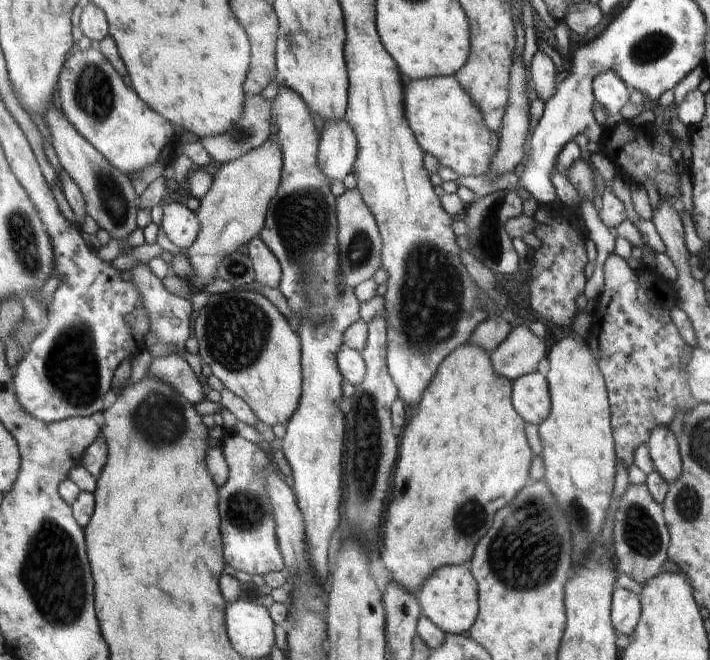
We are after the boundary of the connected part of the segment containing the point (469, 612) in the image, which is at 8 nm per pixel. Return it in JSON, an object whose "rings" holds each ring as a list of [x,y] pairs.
{"rings":[[[470,561],[460,565],[447,565],[436,570],[424,580],[422,588],[415,593],[422,614],[445,633],[464,634],[479,618],[479,585],[471,572]]]}

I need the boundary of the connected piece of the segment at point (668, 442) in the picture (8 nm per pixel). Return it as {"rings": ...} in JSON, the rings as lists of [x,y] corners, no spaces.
{"rings":[[[656,426],[646,445],[660,478],[666,484],[676,482],[683,475],[683,462],[680,462],[678,442],[676,436],[670,432],[670,427]]]}

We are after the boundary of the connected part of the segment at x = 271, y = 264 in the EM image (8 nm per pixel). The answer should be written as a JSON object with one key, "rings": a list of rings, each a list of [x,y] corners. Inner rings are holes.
{"rings":[[[260,235],[250,240],[248,252],[254,268],[252,285],[270,286],[270,288],[277,289],[280,286],[280,280],[283,278],[282,265],[275,253],[264,244]]]}

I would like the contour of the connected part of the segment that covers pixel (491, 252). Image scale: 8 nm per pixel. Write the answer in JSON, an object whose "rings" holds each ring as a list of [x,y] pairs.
{"rings":[[[498,190],[480,198],[478,202],[472,203],[471,206],[463,214],[463,219],[468,226],[468,236],[470,238],[470,254],[482,262],[486,268],[490,268],[494,274],[502,276],[512,276],[518,270],[518,262],[520,258],[514,250],[512,237],[508,236],[504,230],[504,224],[512,218],[518,218],[522,215],[522,207],[524,199],[520,197],[518,192],[514,190]]]}

